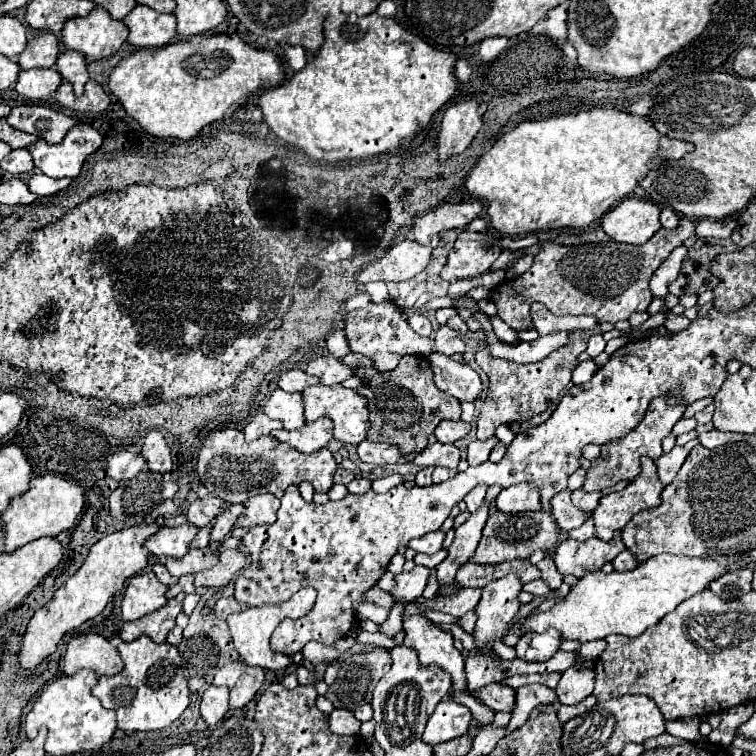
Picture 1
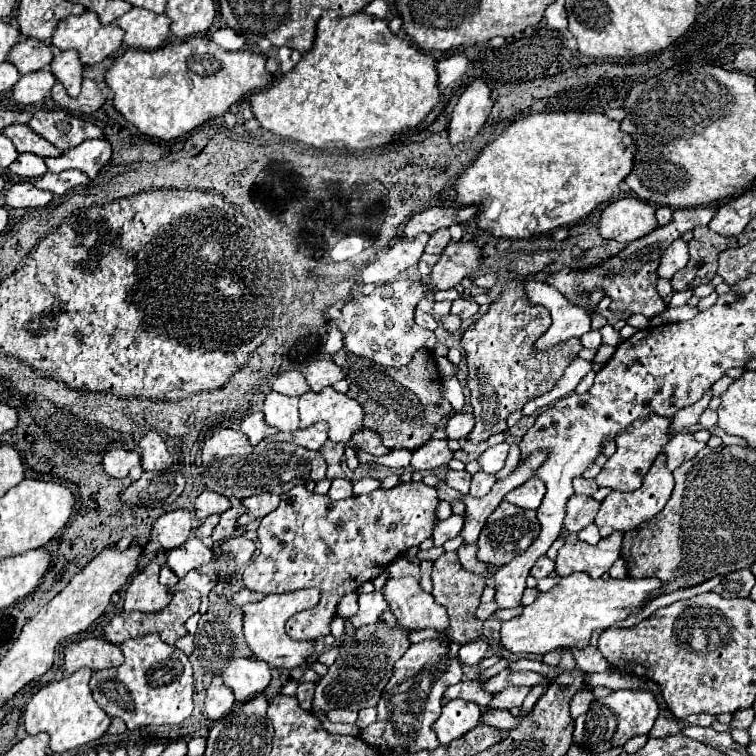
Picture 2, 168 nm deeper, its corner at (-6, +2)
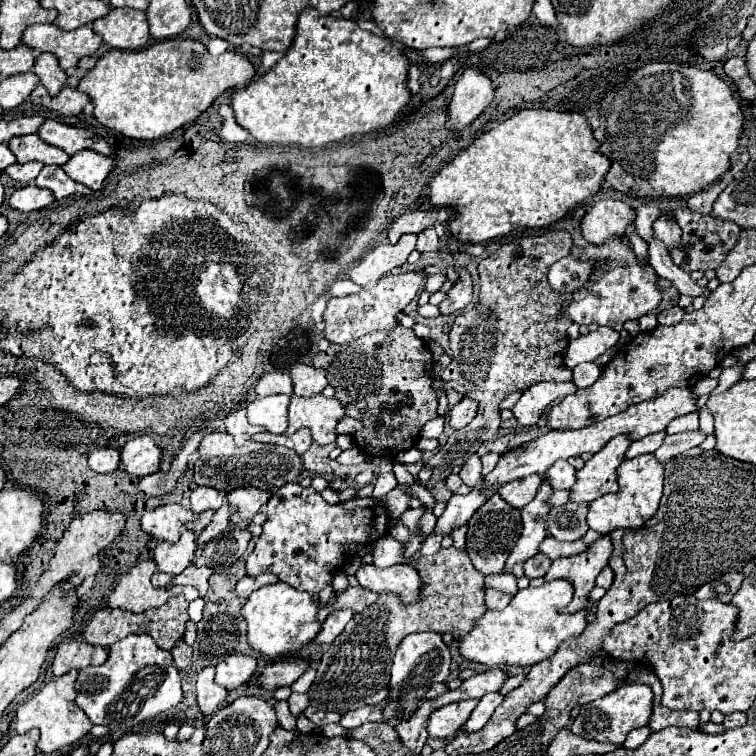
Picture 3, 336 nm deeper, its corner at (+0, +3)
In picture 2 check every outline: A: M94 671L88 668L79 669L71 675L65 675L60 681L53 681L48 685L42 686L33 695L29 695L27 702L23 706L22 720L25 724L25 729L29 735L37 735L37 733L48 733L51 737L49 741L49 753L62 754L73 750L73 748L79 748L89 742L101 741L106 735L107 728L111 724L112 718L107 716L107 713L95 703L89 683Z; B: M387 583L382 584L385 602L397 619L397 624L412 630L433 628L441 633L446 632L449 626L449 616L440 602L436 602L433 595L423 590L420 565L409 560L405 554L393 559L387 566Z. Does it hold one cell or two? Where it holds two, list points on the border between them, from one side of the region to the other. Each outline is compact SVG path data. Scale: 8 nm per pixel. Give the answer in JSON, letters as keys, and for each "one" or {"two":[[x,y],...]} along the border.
{"A":"one","B":"one"}

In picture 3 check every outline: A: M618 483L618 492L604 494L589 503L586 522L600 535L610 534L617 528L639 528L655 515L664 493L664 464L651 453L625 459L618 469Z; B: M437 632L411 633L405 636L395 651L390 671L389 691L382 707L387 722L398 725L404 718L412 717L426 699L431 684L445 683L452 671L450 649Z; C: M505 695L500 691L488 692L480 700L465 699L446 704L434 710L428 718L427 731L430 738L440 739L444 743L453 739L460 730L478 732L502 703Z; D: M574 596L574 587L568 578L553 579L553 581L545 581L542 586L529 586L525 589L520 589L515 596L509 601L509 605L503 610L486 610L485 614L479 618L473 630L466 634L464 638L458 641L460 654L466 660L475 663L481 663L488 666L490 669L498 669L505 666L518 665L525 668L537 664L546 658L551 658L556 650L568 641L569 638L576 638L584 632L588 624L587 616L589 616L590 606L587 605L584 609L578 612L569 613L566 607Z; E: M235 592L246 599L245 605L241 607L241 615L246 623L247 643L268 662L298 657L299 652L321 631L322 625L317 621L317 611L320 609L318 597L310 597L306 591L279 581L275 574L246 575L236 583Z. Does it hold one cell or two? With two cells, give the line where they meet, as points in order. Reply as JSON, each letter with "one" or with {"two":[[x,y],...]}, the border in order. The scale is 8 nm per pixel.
{"A":"one","B":"one","C":{"two":[[478,701],[462,725],[462,728]]},"D":"one","E":{"two":[[278,581],[262,585],[245,598]]}}

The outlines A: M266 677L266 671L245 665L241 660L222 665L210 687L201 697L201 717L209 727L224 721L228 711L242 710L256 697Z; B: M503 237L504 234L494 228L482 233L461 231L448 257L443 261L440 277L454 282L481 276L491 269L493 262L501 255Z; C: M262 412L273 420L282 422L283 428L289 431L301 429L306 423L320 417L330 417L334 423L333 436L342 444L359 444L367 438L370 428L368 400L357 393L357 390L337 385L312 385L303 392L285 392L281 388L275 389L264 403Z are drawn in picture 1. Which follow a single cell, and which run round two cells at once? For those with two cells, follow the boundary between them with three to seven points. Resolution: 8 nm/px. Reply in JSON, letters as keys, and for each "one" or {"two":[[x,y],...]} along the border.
{"A":{"two":[[212,684],[217,686],[223,685],[227,689],[228,707],[230,709]]},"B":"one","C":{"two":[[302,392],[304,419],[306,422]]}}

